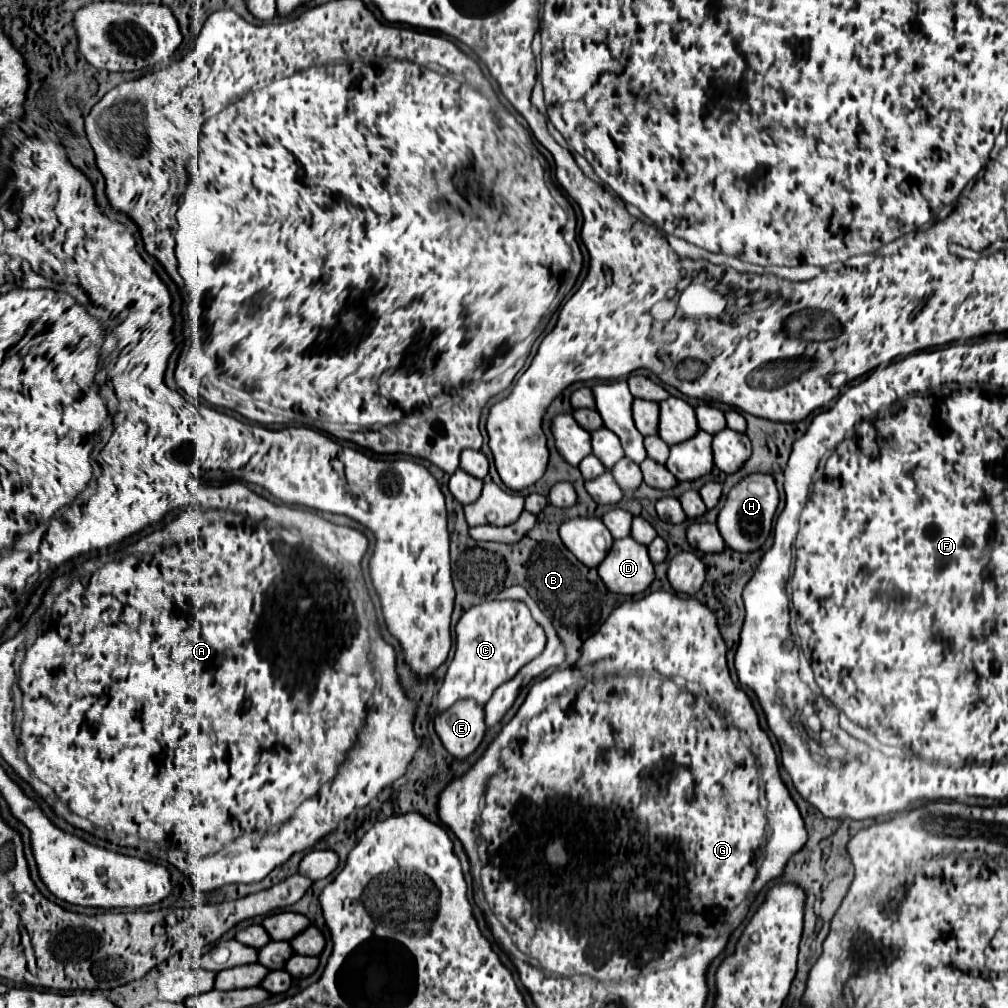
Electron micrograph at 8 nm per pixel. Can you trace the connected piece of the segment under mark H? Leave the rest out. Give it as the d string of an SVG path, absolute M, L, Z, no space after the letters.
M748 474L736 486L732 486L718 514L716 524L724 542L738 552L754 552L762 548L762 544L770 534L776 508L778 508L778 488L772 474Z

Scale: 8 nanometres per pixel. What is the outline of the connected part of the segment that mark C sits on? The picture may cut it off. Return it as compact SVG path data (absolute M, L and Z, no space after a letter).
M492 600L472 606L456 624L456 652L448 666L448 674L444 676L444 684L438 690L438 712L444 712L456 700L466 698L472 698L478 706L484 706L492 692L506 680L514 678L524 664L540 656L544 646L544 628L538 626L528 606L524 606L520 600Z

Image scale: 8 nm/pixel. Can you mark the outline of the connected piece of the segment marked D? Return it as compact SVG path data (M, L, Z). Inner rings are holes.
M630 538L614 540L612 550L600 562L598 574L616 594L638 594L654 580L654 566L644 544Z

